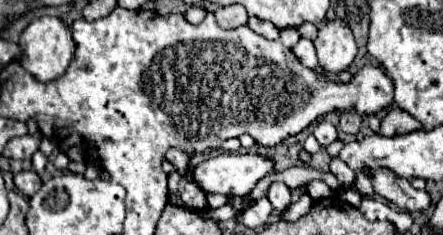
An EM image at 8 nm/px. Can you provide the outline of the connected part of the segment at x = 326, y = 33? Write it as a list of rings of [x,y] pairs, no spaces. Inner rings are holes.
[[[331,20],[319,28],[319,34],[315,38],[315,48],[319,66],[325,72],[333,74],[345,72],[357,54],[353,34],[349,26],[341,20]]]

